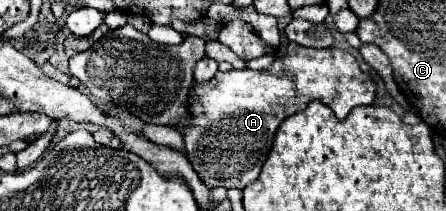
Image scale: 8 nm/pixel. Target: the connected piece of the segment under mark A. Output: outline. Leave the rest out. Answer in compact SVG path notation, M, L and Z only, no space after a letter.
M289 43L287 55L275 59L269 69L217 71L211 81L193 85L193 95L197 99L189 99L189 111L195 125L179 129L185 135L187 159L207 187L243 189L259 177L283 119L303 111L313 99L329 105L339 119L345 119L351 109L371 105L376 88L371 75L361 71L349 51L335 47L311 49Z

